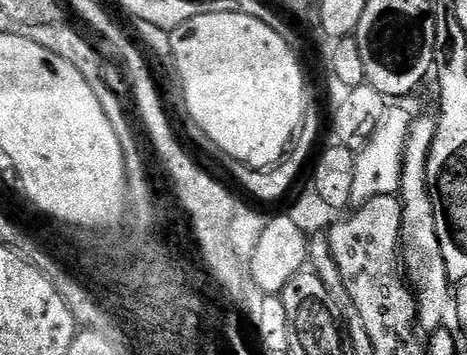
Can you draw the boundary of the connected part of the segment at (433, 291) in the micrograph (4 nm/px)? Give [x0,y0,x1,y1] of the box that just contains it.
[398,116,450,334]

